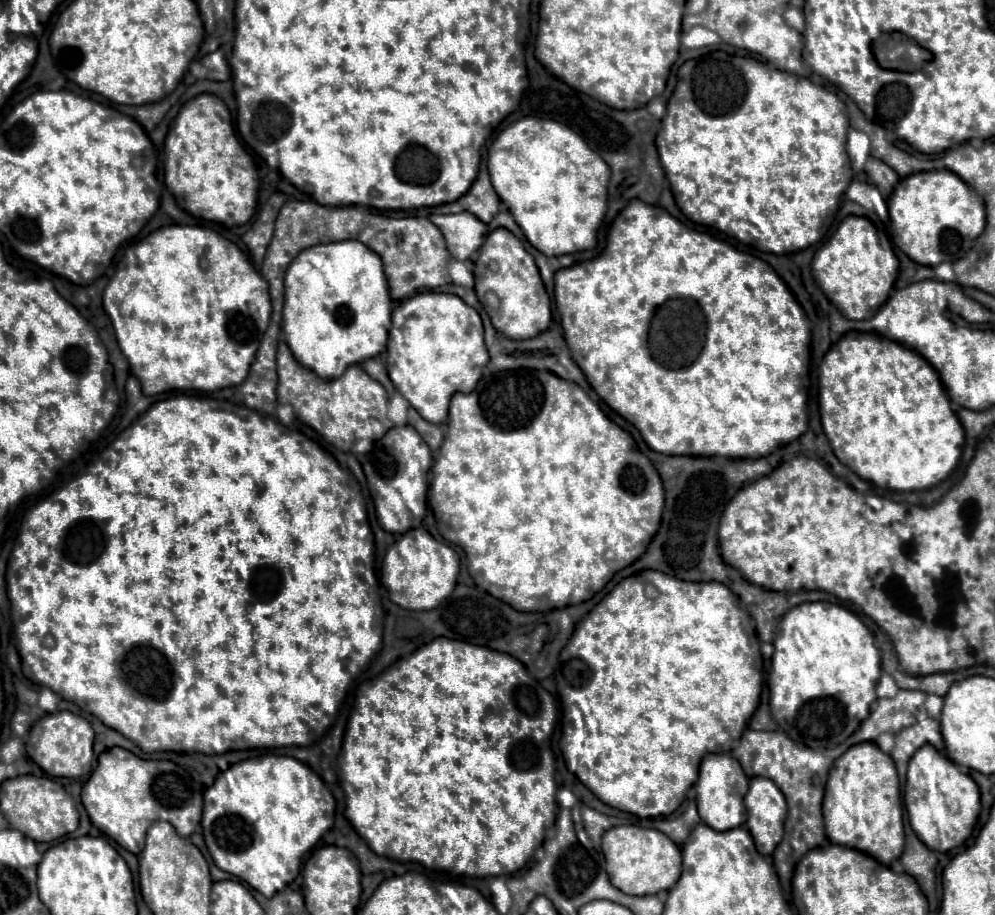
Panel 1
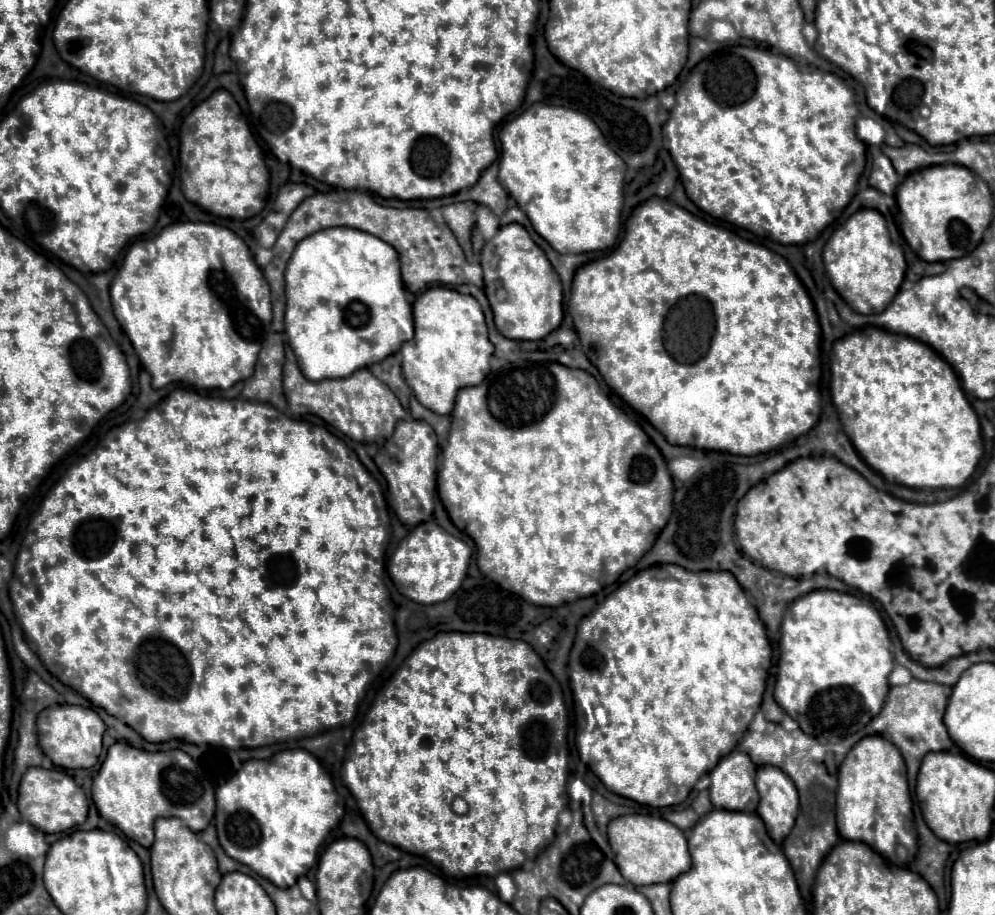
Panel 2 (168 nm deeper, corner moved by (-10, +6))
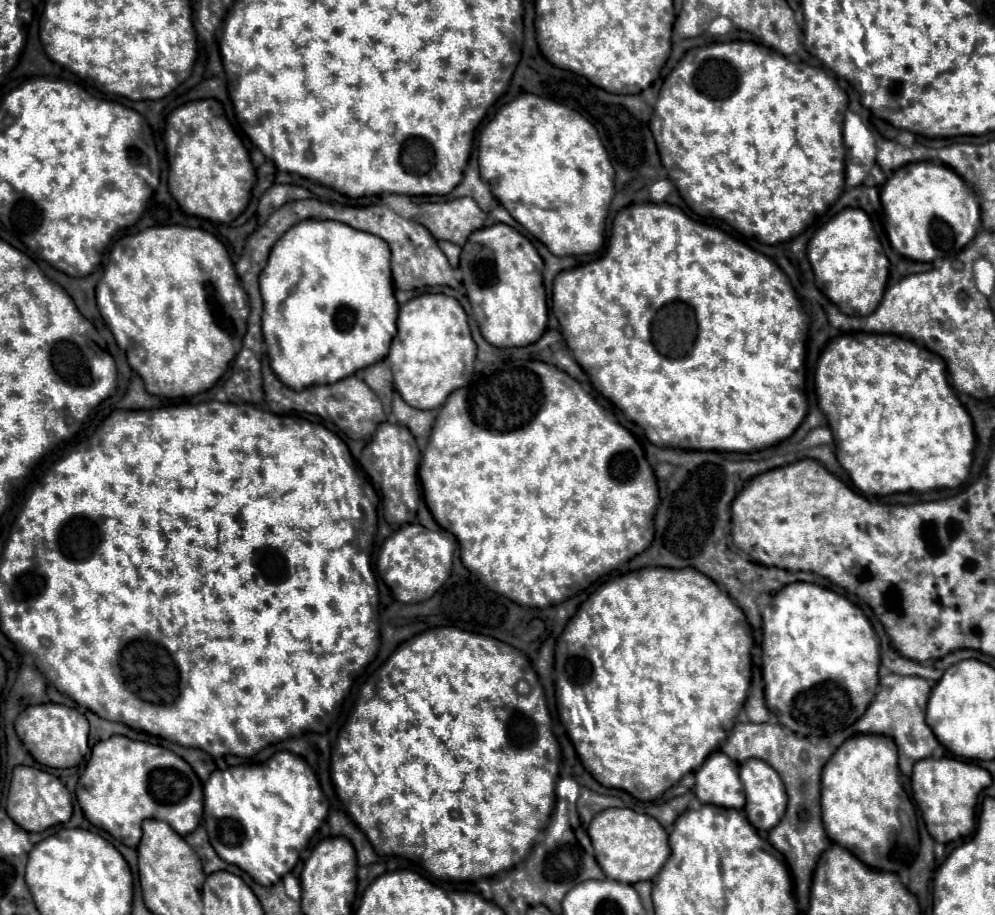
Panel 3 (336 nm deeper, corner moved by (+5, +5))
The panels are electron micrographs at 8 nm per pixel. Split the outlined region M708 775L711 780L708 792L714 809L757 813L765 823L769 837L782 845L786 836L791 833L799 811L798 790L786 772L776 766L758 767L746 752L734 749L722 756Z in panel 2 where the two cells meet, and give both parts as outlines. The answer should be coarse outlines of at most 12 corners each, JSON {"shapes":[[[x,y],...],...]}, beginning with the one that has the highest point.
{"shapes":[[[734,749],[708,772],[714,809],[756,813],[757,770]],[[758,767],[756,813],[781,846],[795,825],[798,790],[786,772]]]}

